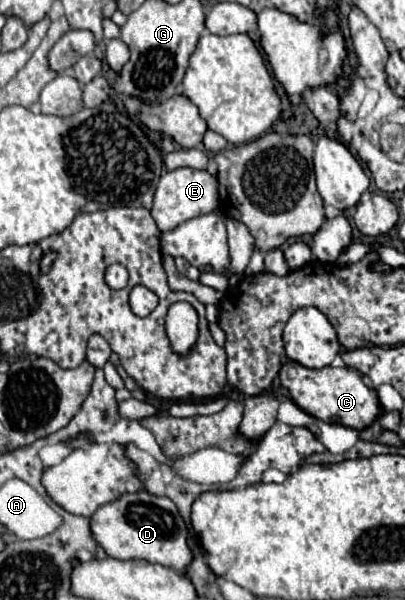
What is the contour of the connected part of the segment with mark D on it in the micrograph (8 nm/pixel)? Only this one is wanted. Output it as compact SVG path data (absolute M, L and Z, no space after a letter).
M144 489L124 493L116 501L102 505L90 517L90 531L106 555L114 559L144 559L164 567L174 567L180 573L192 561L192 553L186 545L188 527L178 515L176 505L168 497L156 497Z

